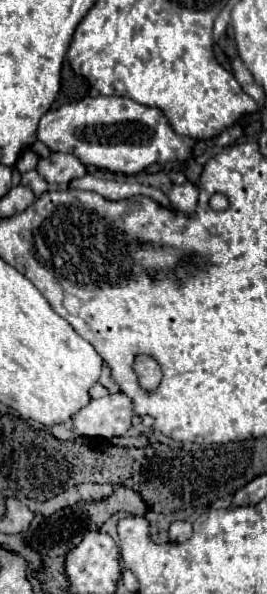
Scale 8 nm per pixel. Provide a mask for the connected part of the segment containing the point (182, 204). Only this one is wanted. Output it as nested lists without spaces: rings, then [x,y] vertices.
[[[183,183],[183,185],[173,185],[171,191],[169,191],[169,201],[171,201],[171,207],[183,215],[195,215],[195,209],[197,209],[197,187],[193,183]]]

